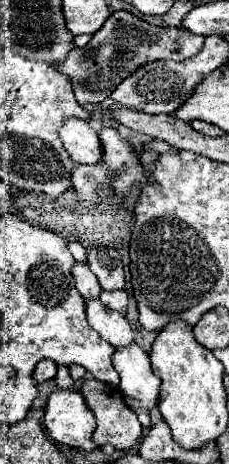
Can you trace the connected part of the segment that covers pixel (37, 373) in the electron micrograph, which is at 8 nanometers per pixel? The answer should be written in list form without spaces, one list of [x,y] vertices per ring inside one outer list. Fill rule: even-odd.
[[[43,359],[35,365],[35,371],[33,371],[33,381],[35,383],[43,383],[43,381],[49,381],[53,379],[57,373],[57,365],[51,361],[51,359]]]

